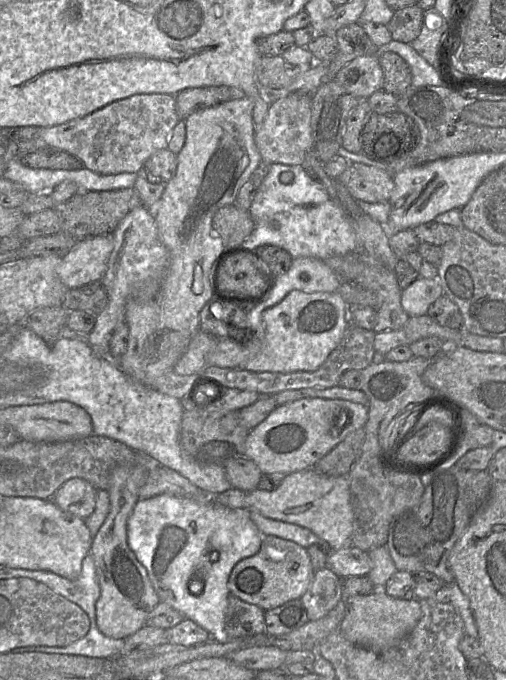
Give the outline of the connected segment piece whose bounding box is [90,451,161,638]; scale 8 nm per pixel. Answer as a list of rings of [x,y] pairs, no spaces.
[[[136,451],[134,462],[126,465],[117,466],[110,478],[110,511],[99,529],[98,533],[92,539],[90,554],[96,566],[96,573],[100,585],[100,598],[96,603],[96,623],[99,630],[108,637],[127,638],[140,628],[142,628],[149,614],[159,603],[159,597],[155,591],[148,572],[139,562],[135,553],[128,544],[127,523],[140,497],[140,489],[145,485],[150,473],[159,467],[160,462],[143,451]]]

